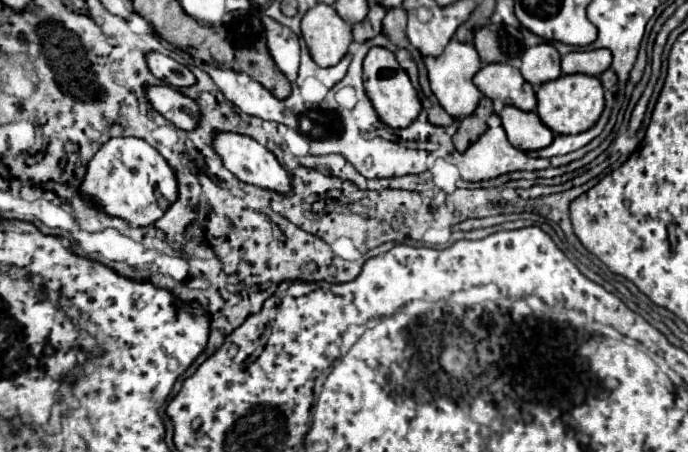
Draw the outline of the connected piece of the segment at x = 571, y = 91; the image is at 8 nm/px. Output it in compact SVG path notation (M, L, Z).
M560 75L554 81L548 81L536 89L538 99L538 117L546 127L550 127L554 133L562 135L576 135L582 131L588 131L604 109L604 89L598 77L590 75Z

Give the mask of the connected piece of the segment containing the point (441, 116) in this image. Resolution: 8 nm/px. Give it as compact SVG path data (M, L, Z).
M430 107L426 113L432 125L452 125L454 123L454 119L442 107Z

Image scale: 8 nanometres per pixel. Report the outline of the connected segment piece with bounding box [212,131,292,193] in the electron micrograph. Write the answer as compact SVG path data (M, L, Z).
M220 131L220 133L214 133L212 149L218 153L224 167L230 169L240 181L262 187L262 189L272 189L272 191L278 191L278 193L290 193L290 189L292 189L290 187L290 177L284 171L284 167L278 163L278 159L266 147L262 147L252 137L230 133L230 131L226 131L226 133Z

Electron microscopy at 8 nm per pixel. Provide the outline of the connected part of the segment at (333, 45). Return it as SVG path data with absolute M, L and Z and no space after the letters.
M316 3L302 17L302 37L308 45L310 57L320 67L336 65L352 43L350 25L346 25L332 5Z

